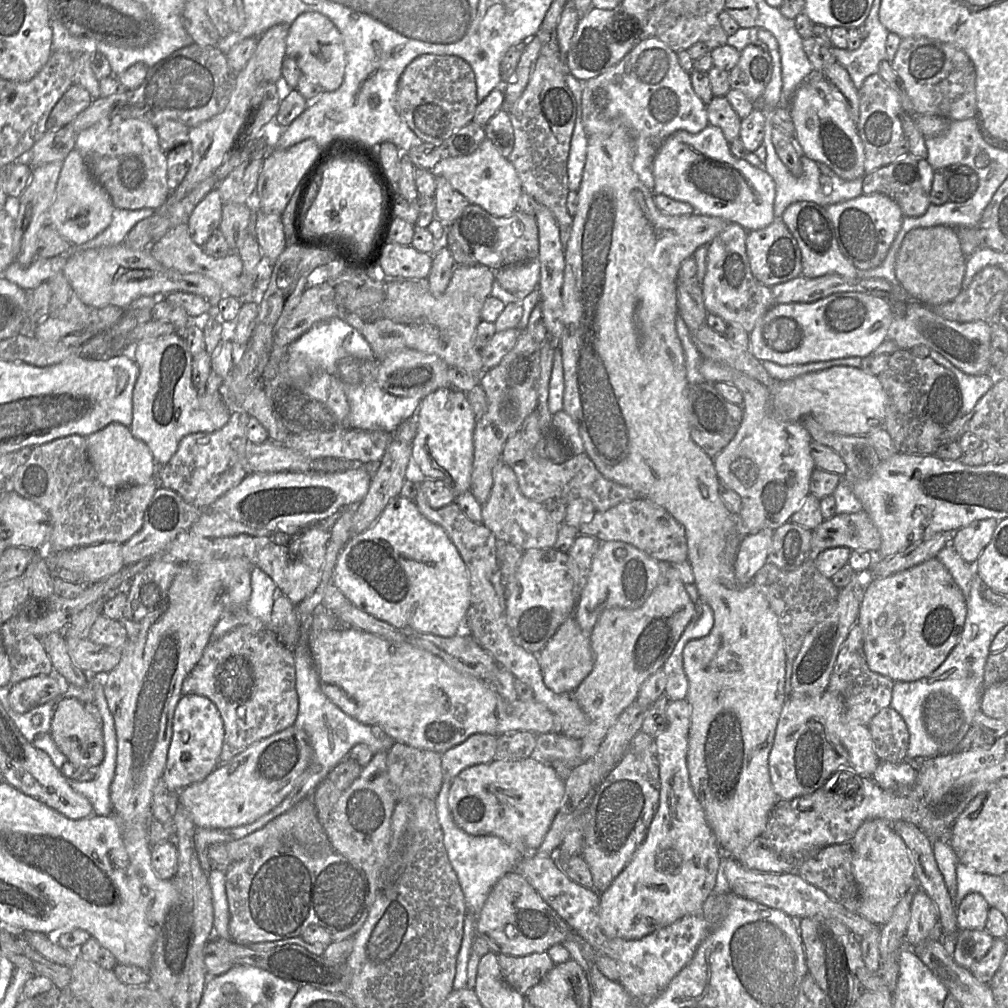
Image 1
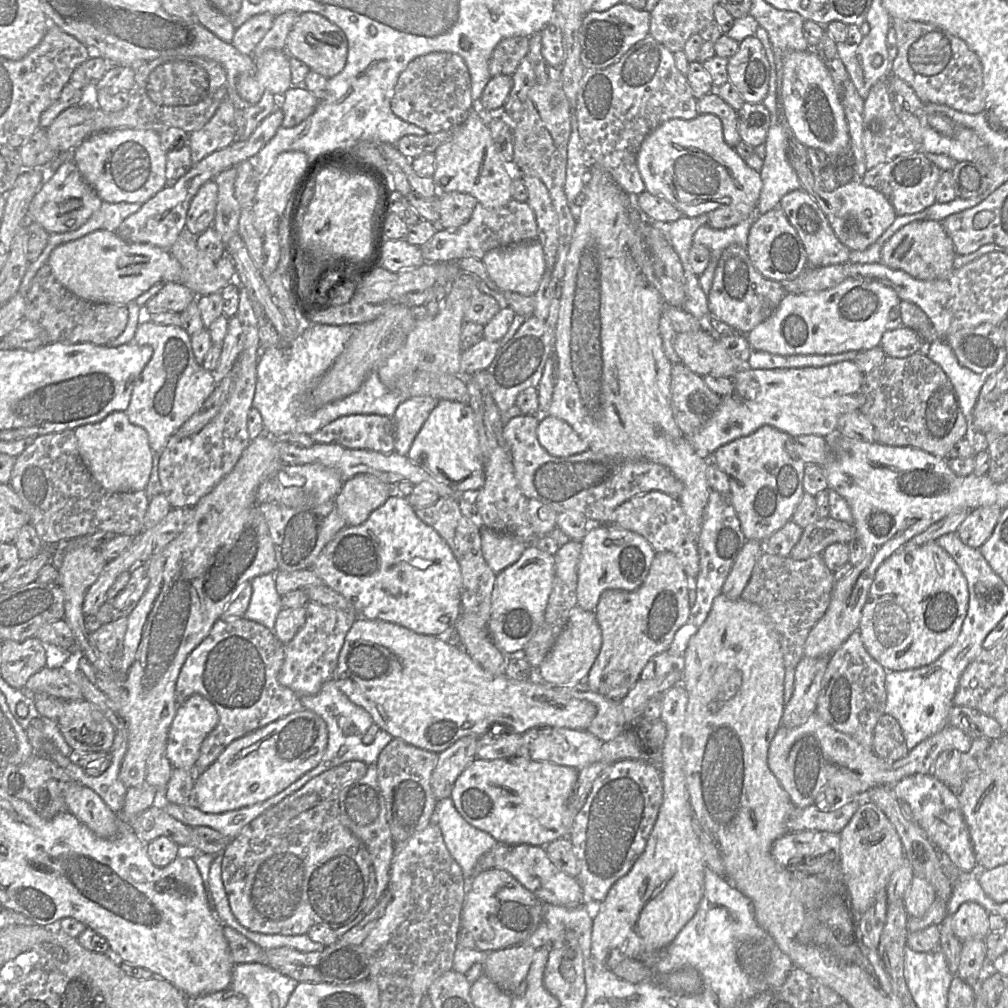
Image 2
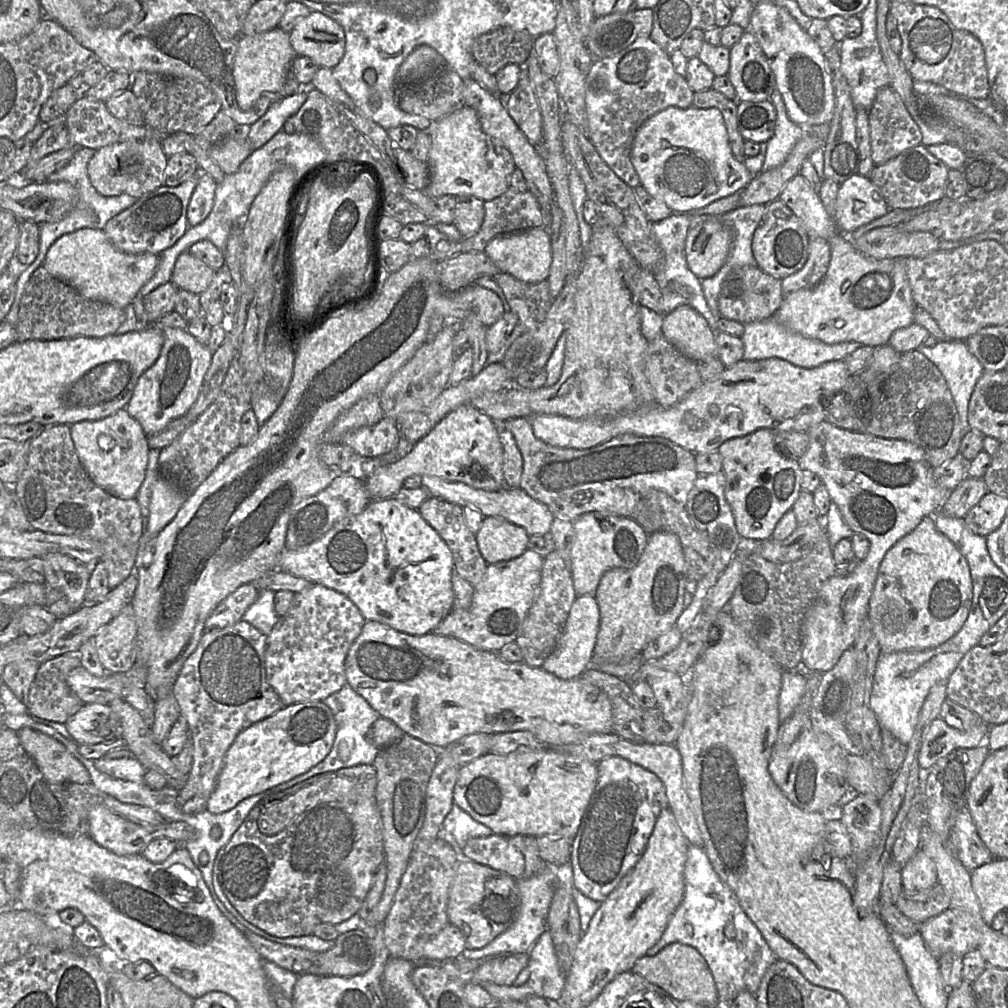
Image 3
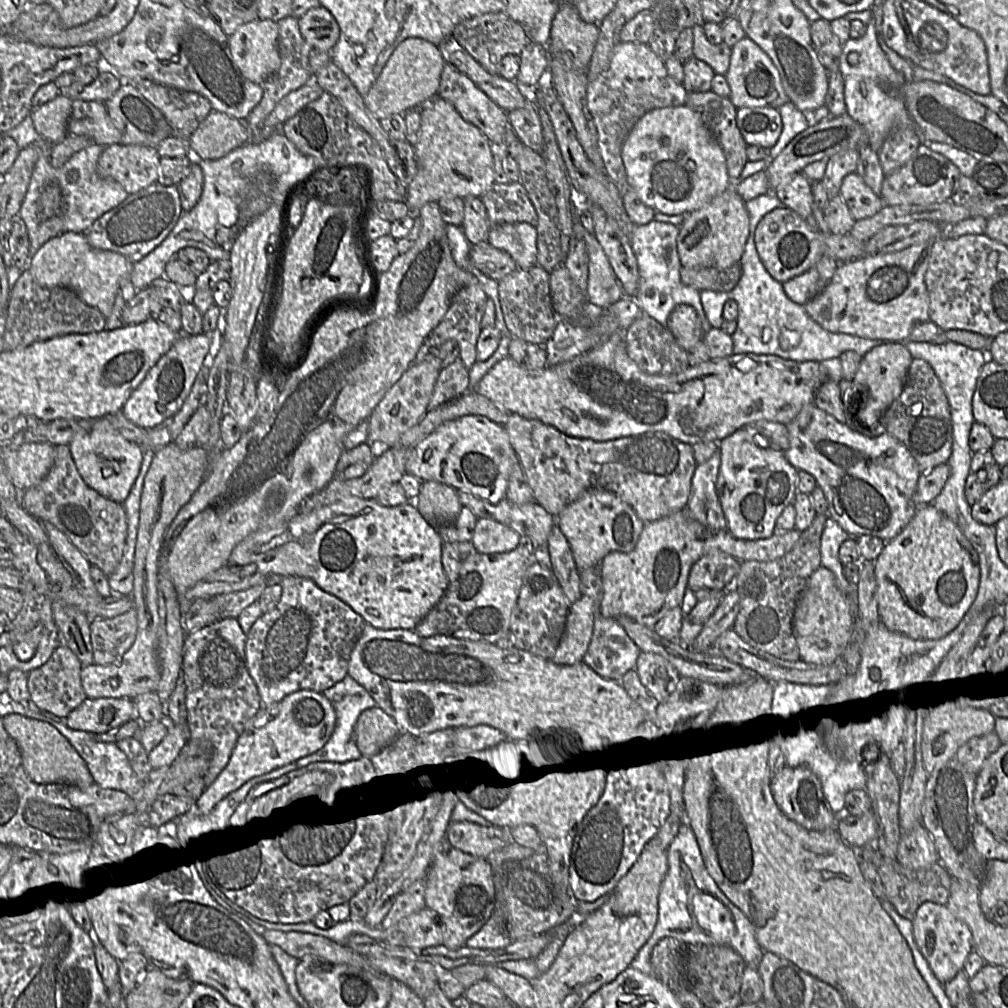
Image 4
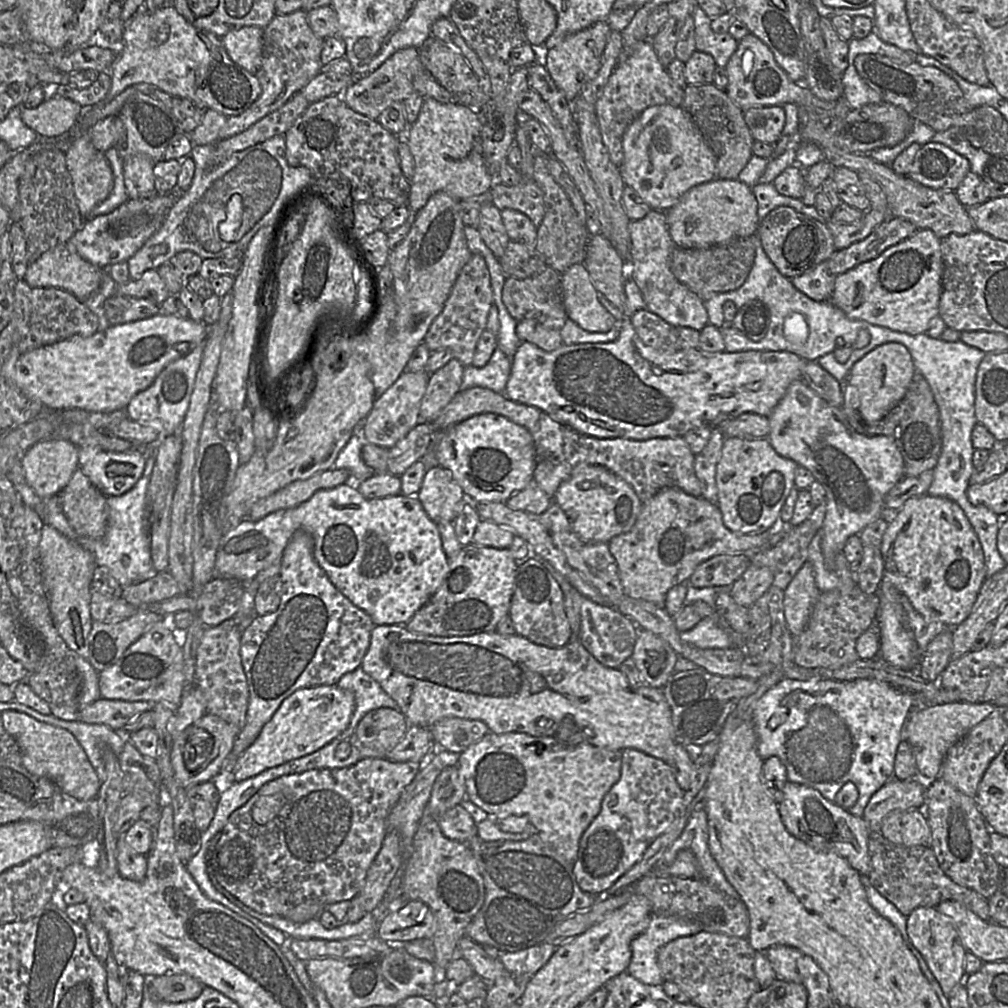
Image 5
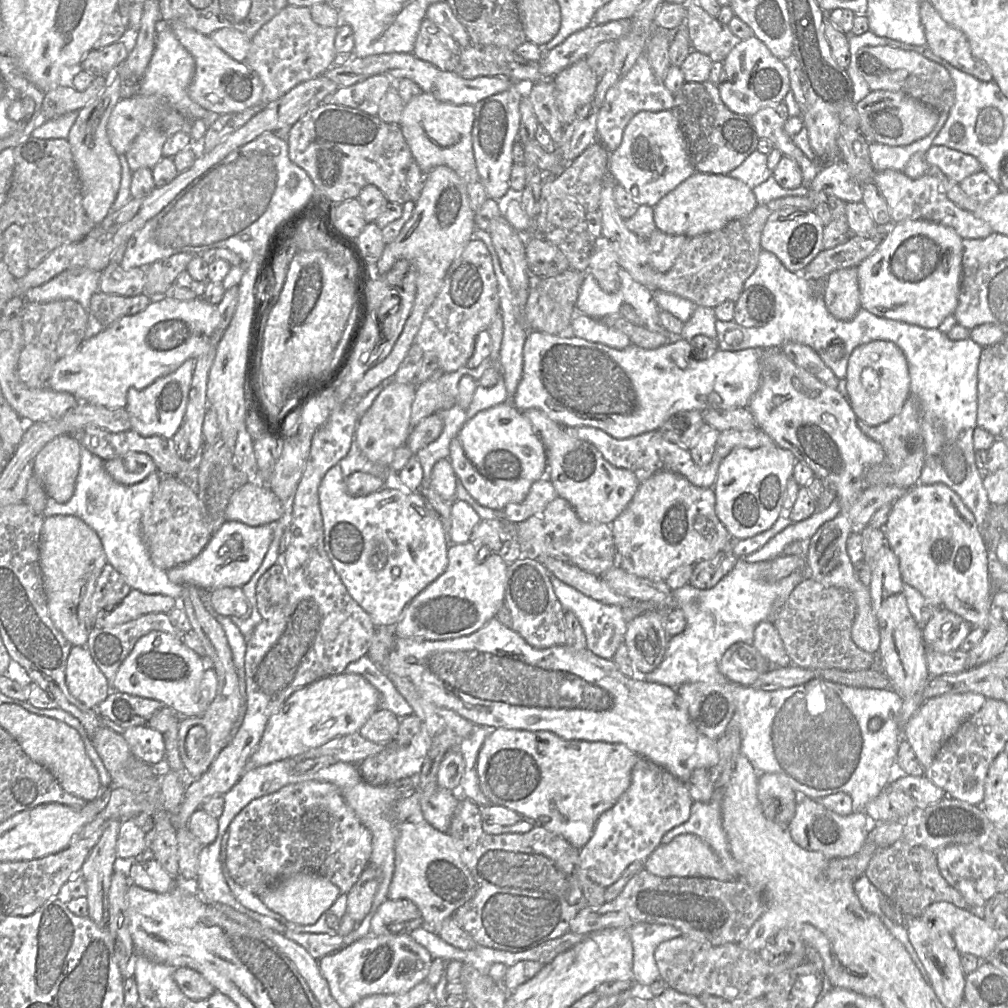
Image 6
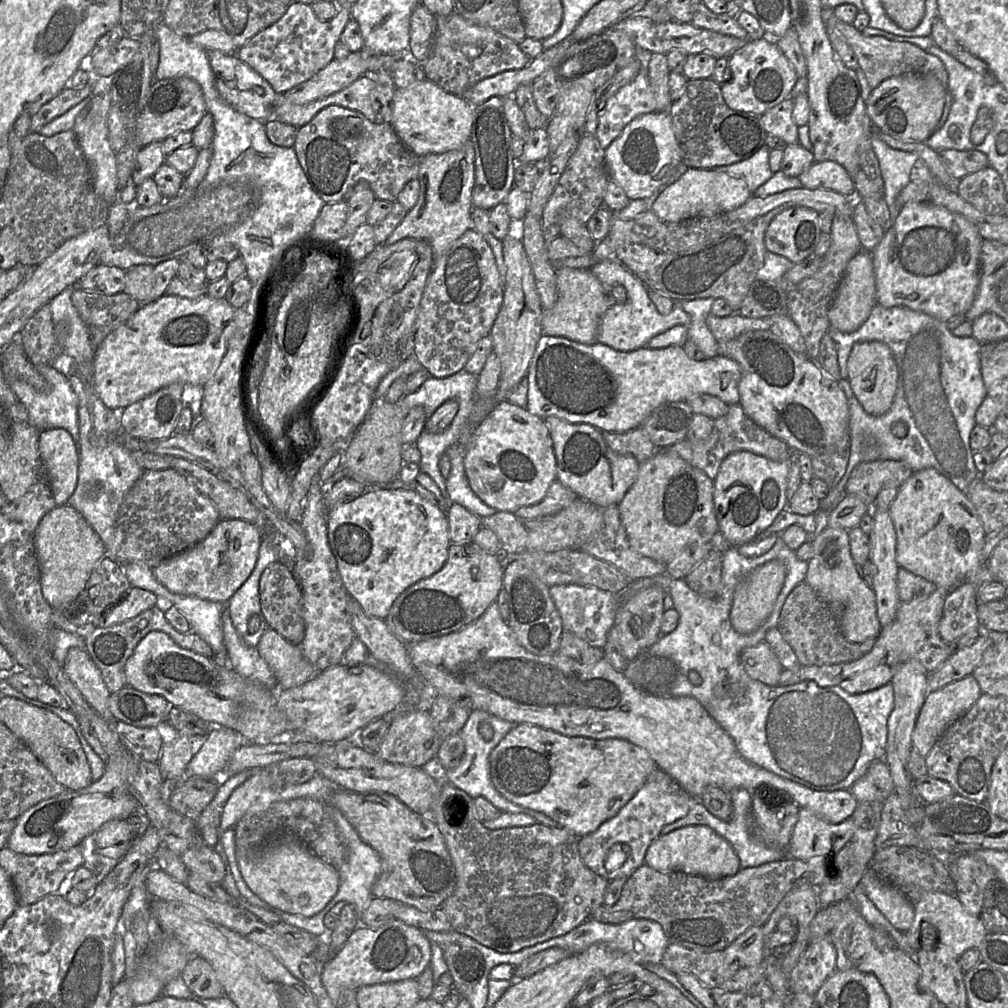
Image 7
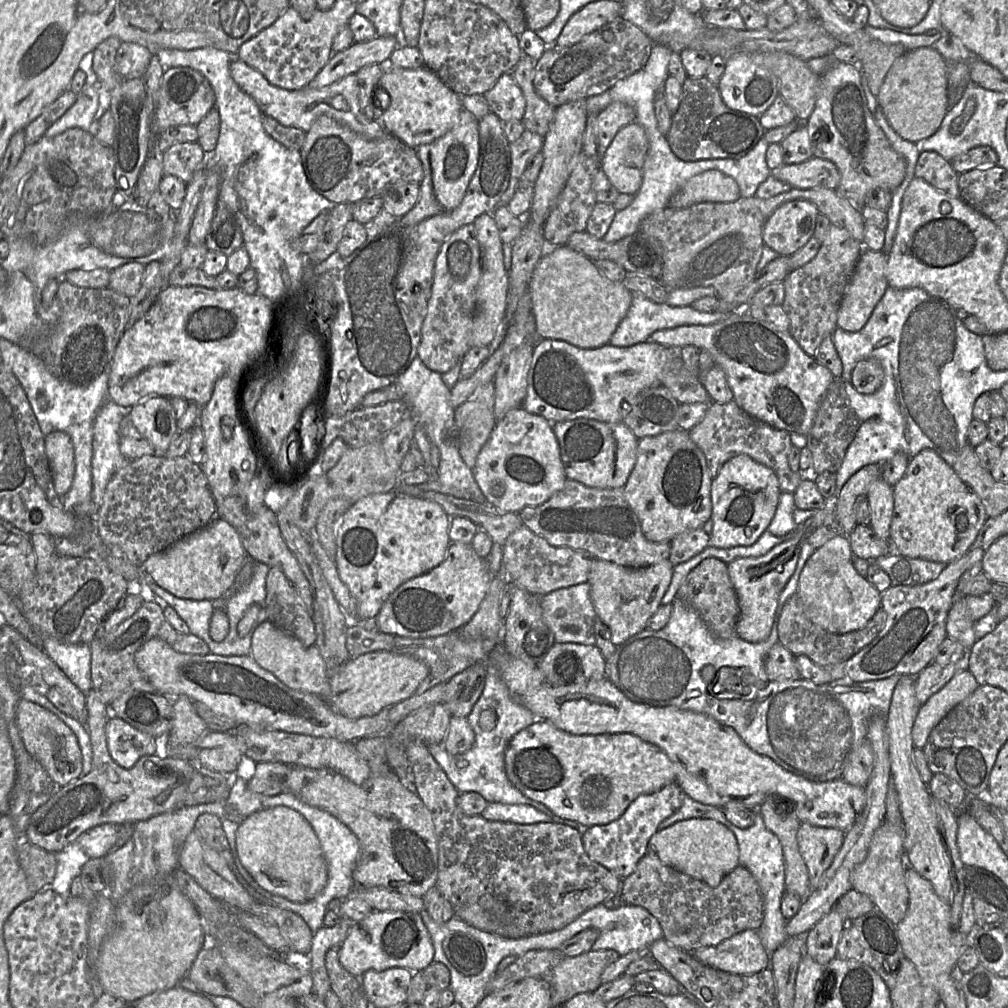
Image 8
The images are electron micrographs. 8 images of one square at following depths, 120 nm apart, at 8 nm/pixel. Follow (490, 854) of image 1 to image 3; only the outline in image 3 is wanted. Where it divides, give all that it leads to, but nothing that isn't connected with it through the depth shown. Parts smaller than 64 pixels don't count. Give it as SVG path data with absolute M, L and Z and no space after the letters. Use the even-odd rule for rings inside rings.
M455 803L443 820L442 830L454 839L460 850L469 839L487 837L493 833L489 827L474 820Z

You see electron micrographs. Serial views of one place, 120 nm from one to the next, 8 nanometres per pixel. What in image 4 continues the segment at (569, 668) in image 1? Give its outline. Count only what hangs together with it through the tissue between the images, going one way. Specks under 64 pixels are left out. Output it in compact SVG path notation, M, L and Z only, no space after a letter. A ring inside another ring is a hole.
M585 594L570 605L563 636L551 659L554 663L574 665L583 661L592 638L595 616L596 603Z

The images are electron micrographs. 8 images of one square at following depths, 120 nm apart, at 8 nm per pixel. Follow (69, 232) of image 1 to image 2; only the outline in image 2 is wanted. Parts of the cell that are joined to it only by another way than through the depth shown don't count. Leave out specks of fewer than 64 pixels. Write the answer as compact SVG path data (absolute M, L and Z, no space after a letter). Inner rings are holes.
M71 160L61 164L53 176L42 184L30 203L27 216L50 234L65 233L81 227L101 207L102 202Z

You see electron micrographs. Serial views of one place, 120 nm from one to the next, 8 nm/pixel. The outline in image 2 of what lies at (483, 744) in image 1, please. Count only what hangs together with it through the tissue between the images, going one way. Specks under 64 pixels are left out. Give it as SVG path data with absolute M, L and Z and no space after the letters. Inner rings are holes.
M466 736L438 754L431 776L431 787L437 800L449 798L459 775L477 759L477 742L480 736Z

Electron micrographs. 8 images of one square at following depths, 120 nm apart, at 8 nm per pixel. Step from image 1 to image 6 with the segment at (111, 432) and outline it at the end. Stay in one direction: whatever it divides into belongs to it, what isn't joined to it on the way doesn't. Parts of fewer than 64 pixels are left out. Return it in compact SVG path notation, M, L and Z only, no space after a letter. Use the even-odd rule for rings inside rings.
M138 452L106 460L104 467L116 482L124 485L138 483L157 470L150 456Z

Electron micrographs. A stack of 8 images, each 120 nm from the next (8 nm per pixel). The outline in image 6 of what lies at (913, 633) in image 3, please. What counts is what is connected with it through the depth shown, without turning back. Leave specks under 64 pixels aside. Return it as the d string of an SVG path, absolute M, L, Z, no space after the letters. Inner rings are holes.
M917 483L897 499L884 525L887 545L899 561L902 582L917 589L934 607L943 607L969 622L972 627L987 629L997 616L991 596L987 546L975 518L960 497L943 483L924 485Z

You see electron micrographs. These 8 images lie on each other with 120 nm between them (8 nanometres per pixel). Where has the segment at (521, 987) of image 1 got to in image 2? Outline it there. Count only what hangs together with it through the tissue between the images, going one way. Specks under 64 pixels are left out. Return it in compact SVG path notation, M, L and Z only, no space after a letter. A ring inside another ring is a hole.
M519 944L492 951L483 964L483 973L505 992L514 993L526 979L536 949Z

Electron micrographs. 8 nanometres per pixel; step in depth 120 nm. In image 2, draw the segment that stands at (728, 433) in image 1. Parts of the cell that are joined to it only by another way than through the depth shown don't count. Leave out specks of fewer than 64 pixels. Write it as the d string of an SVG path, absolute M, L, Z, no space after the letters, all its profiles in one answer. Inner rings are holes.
M680 361L671 366L671 408L684 435L692 435L715 413L722 397L713 392L704 378Z

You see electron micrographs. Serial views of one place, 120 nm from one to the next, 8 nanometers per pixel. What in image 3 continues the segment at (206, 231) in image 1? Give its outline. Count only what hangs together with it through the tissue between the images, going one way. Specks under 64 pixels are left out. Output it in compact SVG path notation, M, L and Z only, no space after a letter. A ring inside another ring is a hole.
M201 173L187 207L188 226L196 226L212 210L217 184L208 173Z

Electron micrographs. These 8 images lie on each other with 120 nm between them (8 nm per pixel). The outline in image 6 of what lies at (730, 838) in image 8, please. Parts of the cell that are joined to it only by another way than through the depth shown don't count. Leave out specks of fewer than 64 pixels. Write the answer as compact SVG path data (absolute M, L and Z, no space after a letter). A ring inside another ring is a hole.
M681 834L668 844L660 844L644 862L647 872L659 877L701 877L730 881L732 877L713 850L694 834Z

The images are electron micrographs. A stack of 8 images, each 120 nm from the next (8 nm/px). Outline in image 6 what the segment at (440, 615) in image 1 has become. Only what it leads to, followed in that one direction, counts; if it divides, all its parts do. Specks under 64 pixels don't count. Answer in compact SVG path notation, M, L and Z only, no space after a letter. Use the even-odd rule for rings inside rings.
M339 463L328 470L318 494L323 518L324 547L336 573L376 627L394 627L409 602L447 568L447 552L451 544L441 520L426 506L419 492L383 487L367 496L350 495ZM226 520L196 557L167 570L168 579L174 584L193 585L204 590L242 587L260 567L272 539L273 528L270 524L249 526Z

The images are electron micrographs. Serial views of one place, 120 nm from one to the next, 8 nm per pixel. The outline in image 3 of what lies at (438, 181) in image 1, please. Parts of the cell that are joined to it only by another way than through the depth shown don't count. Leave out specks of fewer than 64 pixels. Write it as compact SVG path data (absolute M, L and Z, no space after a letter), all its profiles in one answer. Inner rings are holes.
M455 196L453 225L463 238L475 235L484 219L484 201L475 196Z

